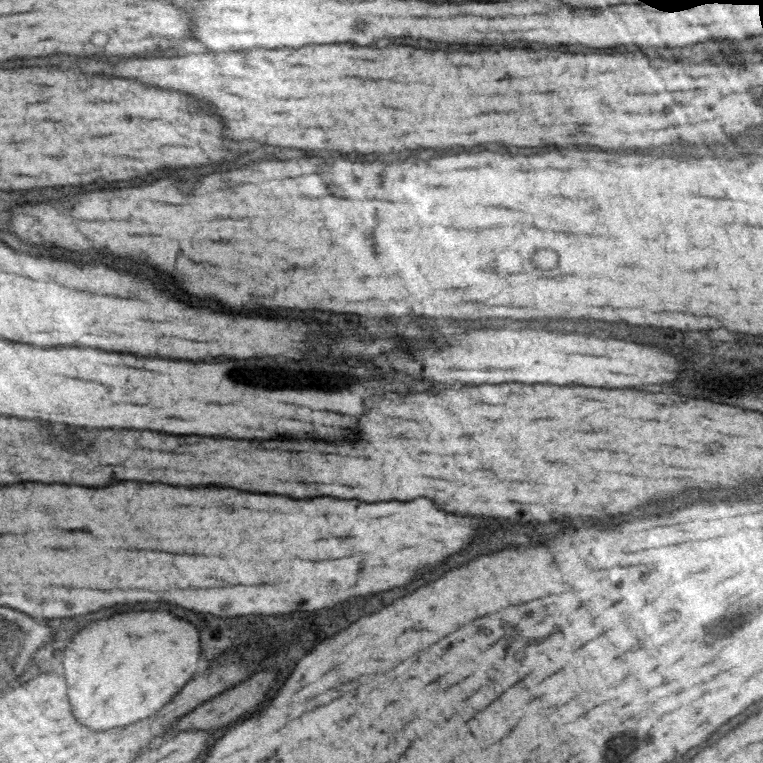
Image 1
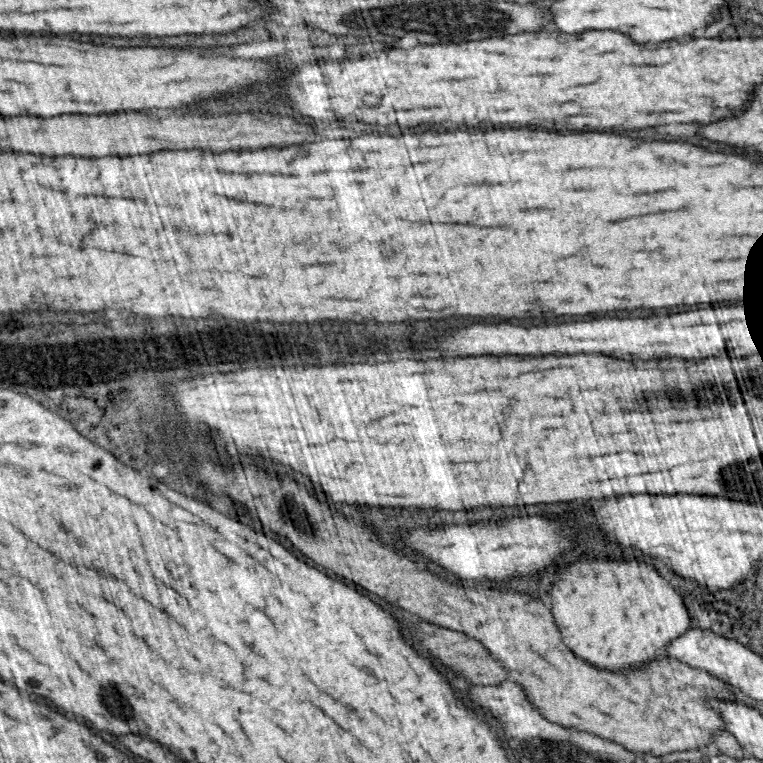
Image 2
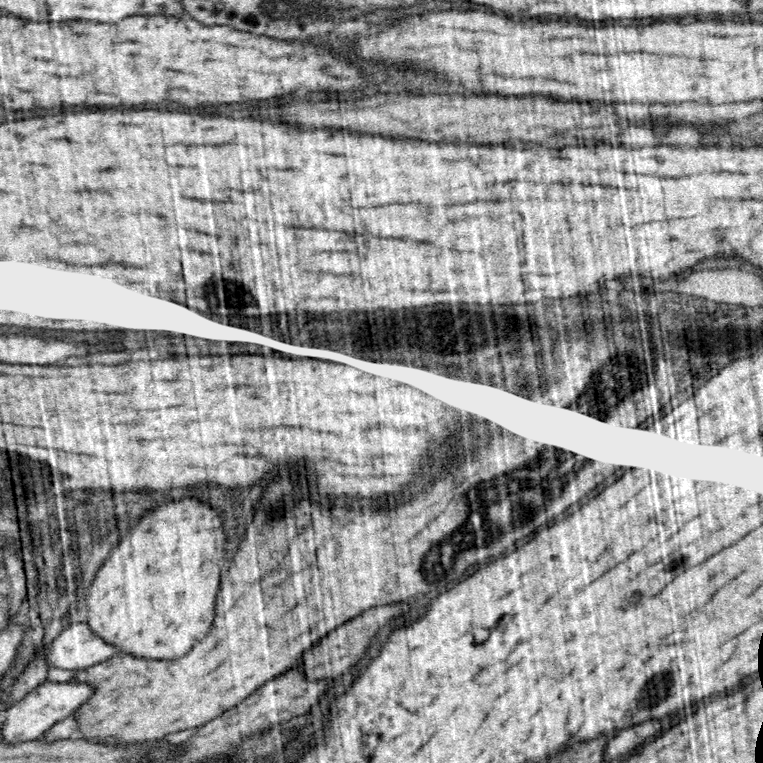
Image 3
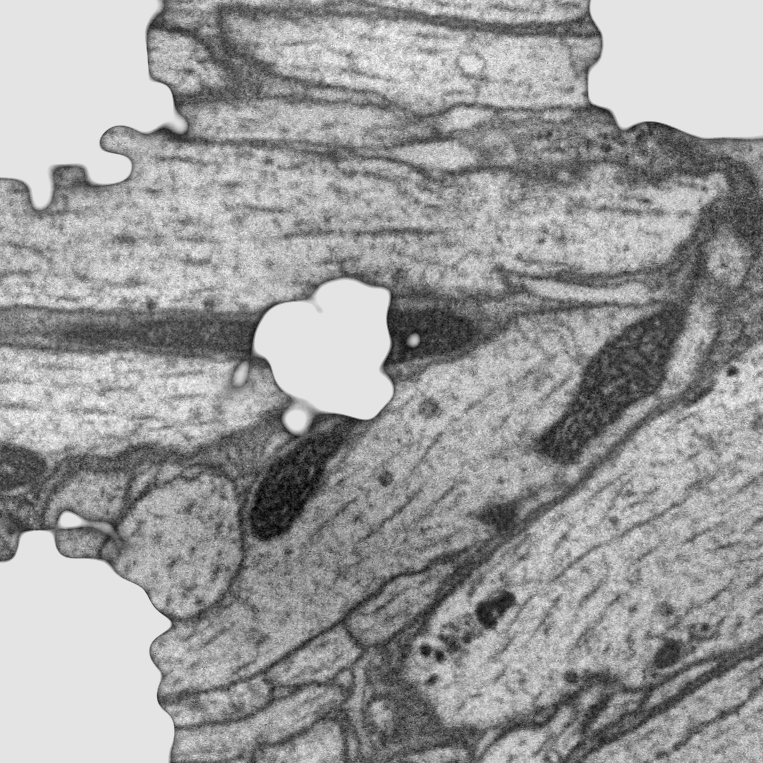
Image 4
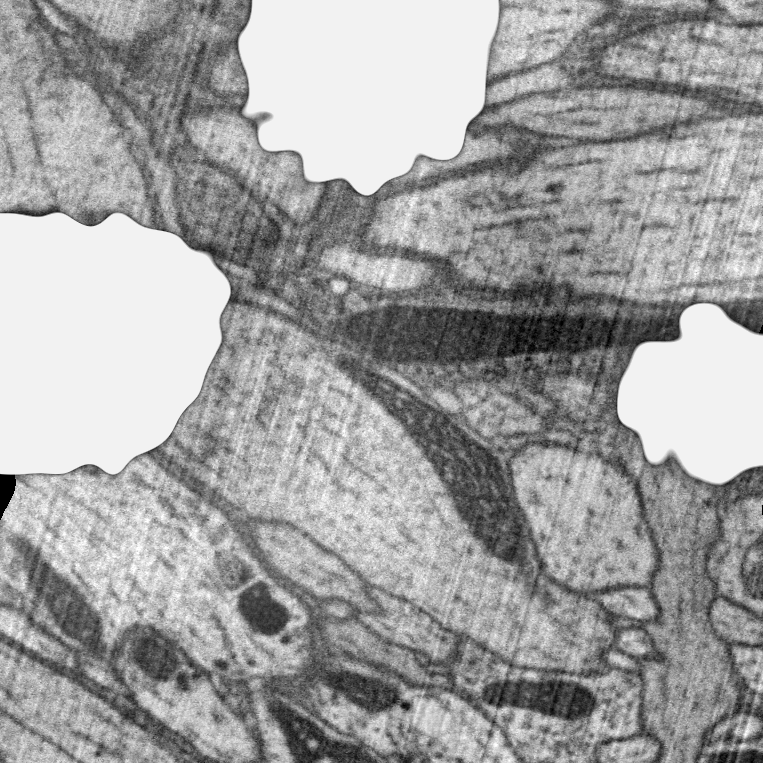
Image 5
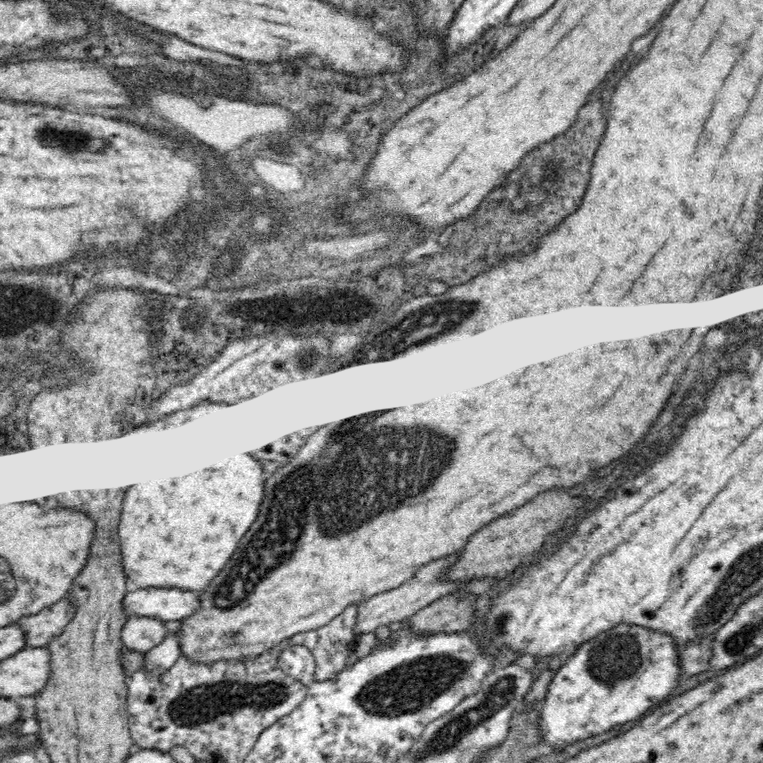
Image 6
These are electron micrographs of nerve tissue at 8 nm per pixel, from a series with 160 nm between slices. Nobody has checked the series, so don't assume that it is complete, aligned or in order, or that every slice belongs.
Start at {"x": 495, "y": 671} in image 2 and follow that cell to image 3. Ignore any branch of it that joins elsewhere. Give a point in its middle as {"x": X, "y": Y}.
{"x": 348, "y": 645}

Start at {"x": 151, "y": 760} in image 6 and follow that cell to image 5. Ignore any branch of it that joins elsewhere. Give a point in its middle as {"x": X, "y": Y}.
{"x": 628, "y": 760}

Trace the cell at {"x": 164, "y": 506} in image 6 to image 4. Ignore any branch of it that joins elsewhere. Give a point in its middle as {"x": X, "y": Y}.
{"x": 175, "y": 553}

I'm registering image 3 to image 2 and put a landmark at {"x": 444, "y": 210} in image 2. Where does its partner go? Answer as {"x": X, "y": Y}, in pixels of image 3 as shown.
{"x": 319, "y": 206}

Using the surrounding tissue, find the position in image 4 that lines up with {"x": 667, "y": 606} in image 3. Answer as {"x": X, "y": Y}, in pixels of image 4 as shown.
{"x": 670, "y": 591}

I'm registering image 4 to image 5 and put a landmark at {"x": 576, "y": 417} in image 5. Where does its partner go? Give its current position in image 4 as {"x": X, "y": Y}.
{"x": 186, "y": 417}

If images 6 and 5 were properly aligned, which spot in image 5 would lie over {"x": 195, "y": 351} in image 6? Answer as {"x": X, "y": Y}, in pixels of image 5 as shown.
{"x": 561, "y": 373}

